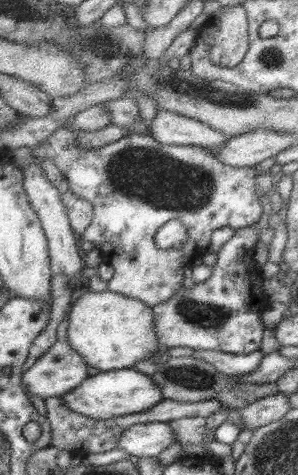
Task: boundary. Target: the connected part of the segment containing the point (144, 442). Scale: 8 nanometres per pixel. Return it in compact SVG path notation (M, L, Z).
M163 422L130 425L122 431L115 446L137 458L156 457L167 446L176 443L171 428Z

